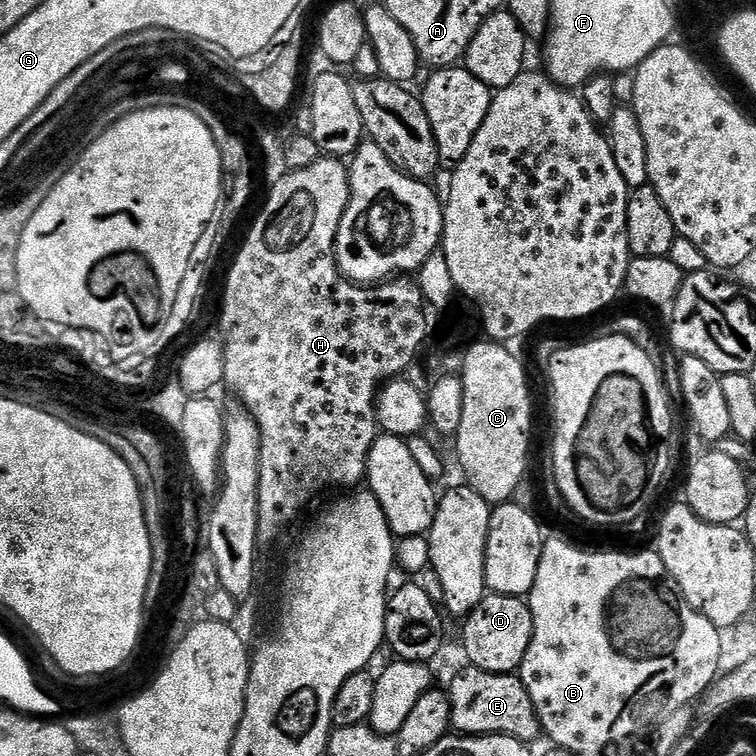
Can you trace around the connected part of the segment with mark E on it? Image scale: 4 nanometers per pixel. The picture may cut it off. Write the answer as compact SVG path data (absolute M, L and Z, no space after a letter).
M467 667L462 672L457 672L451 677L452 685L446 688L450 698L450 710L452 711L452 728L457 733L466 736L509 736L515 740L533 742L541 739L542 729L540 719L534 710L534 702L526 690L526 686L516 674L494 674L481 668Z

